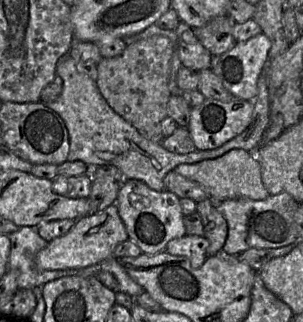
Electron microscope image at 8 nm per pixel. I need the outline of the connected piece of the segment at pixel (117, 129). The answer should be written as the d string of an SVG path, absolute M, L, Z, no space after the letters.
M69 52L61 56L56 65L56 75L63 80L62 92L56 100L45 105L63 119L68 130L69 153L67 161L82 161L88 166L113 165L122 171L125 179L136 179L144 182L152 190L164 191L164 177L179 165L215 159L233 149L255 152L269 124L270 101L266 82L268 69L264 65L258 79L258 95L254 100L254 113L250 125L241 134L218 148L196 149L188 154L170 152L162 146L162 143L144 138L134 126L110 107L96 82L78 71Z

